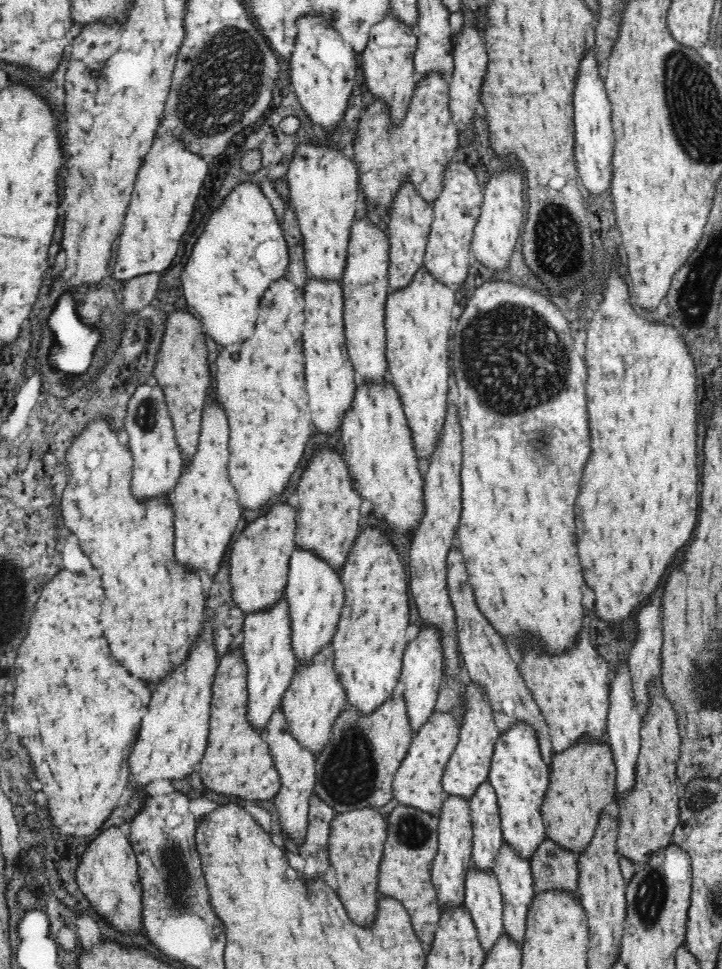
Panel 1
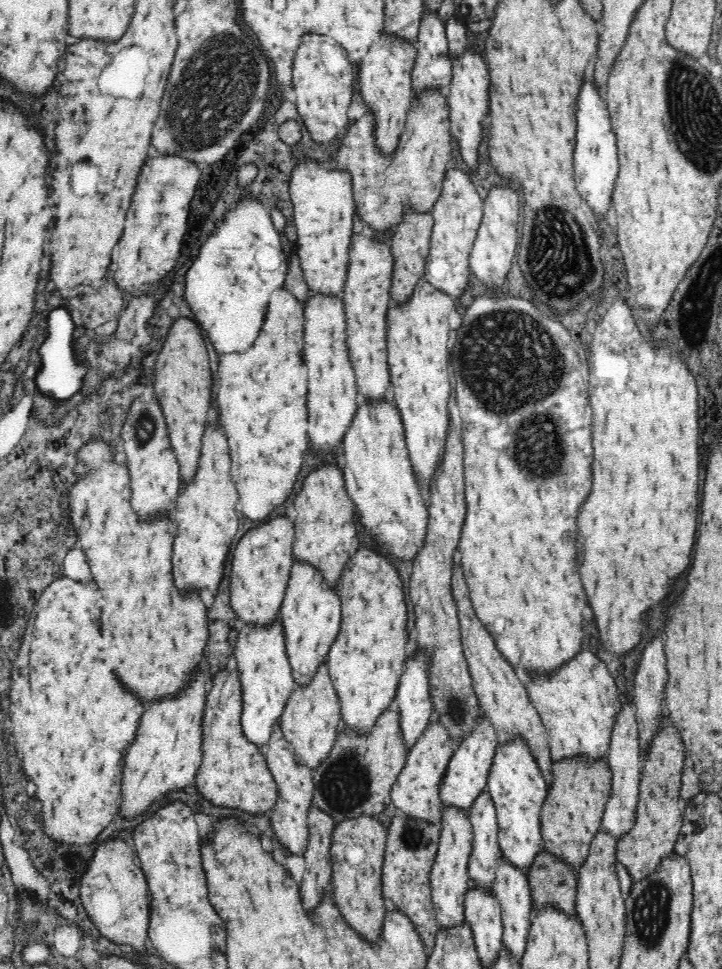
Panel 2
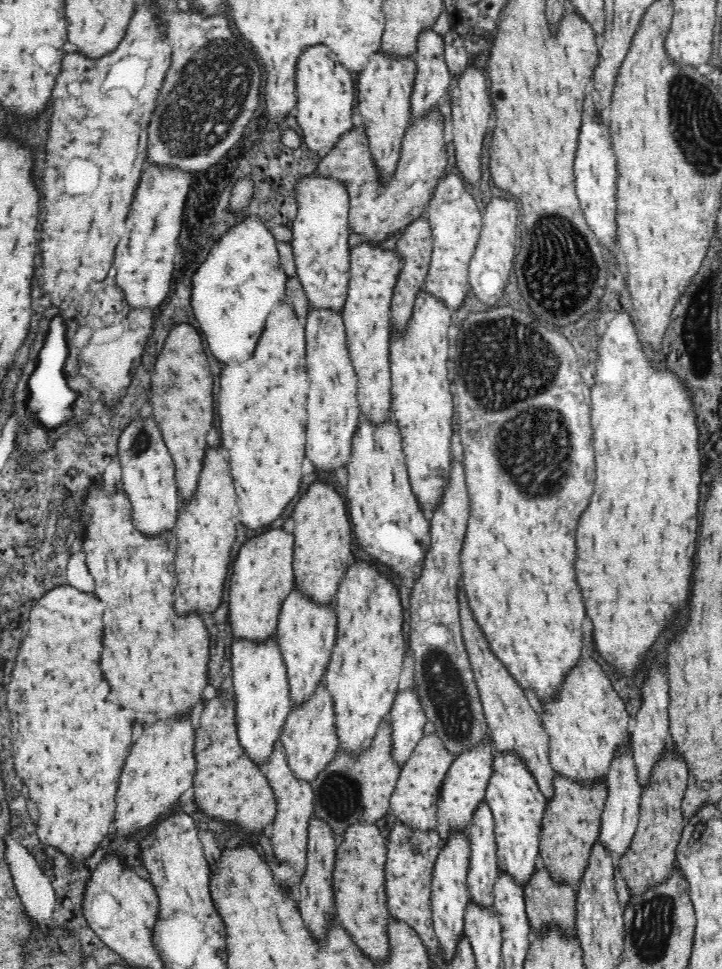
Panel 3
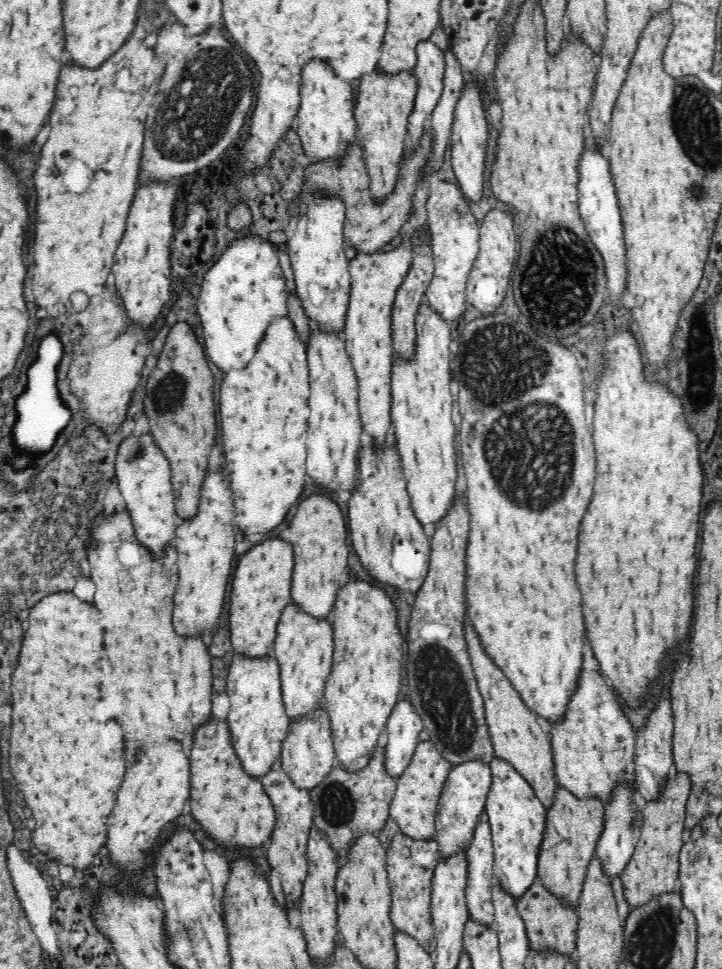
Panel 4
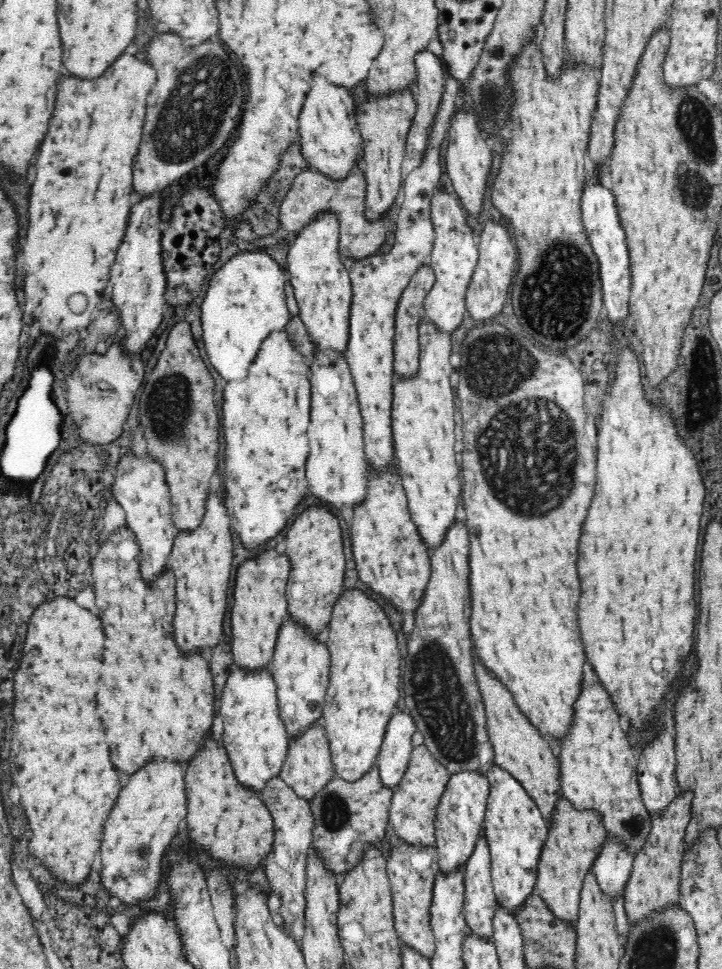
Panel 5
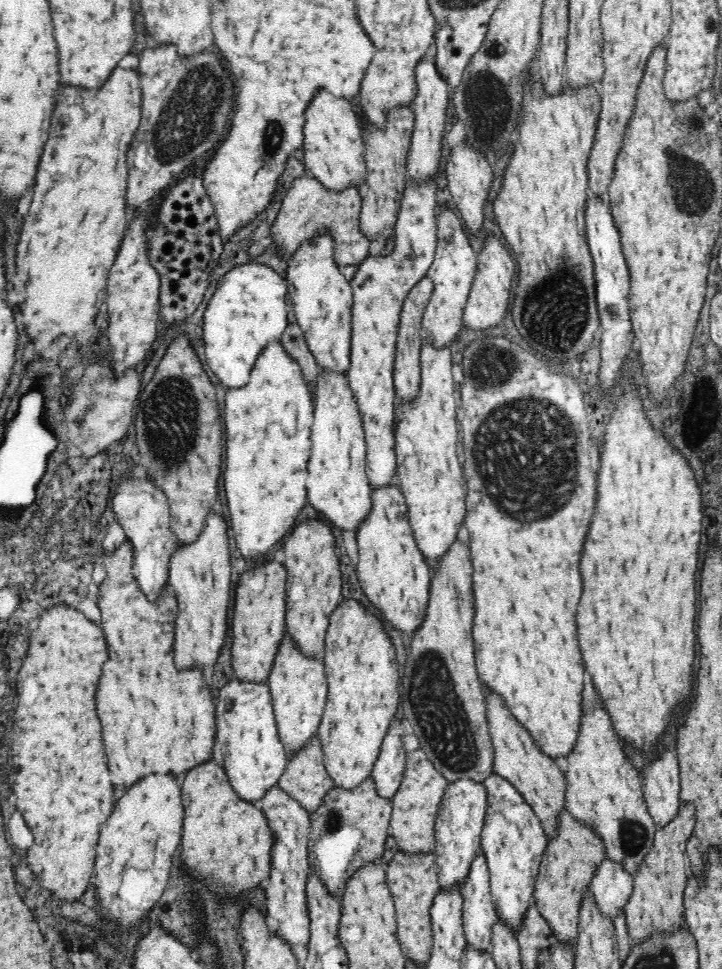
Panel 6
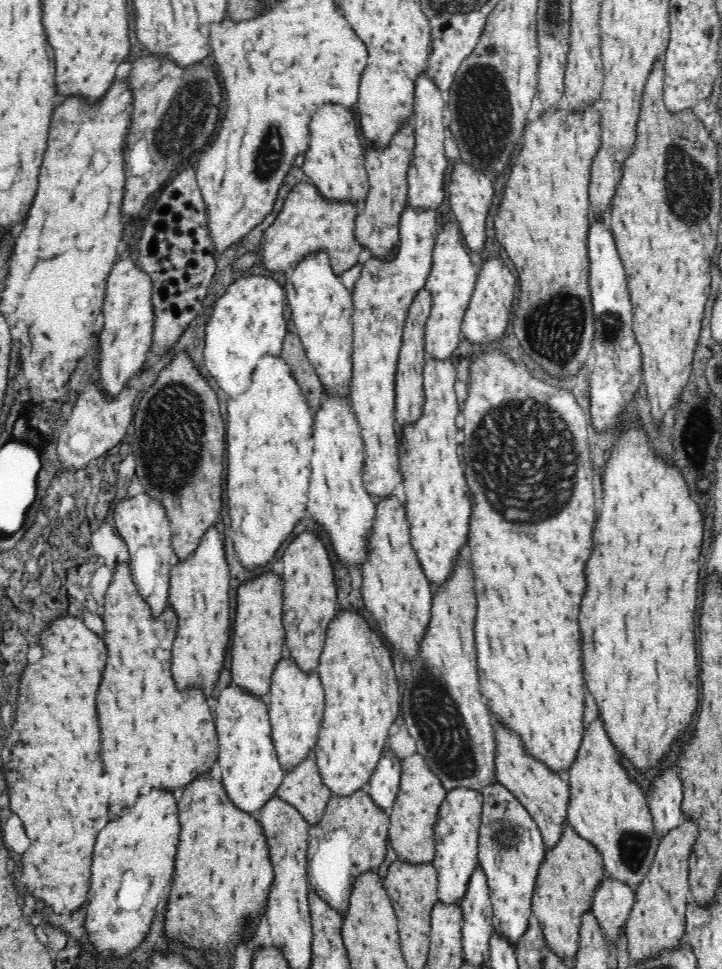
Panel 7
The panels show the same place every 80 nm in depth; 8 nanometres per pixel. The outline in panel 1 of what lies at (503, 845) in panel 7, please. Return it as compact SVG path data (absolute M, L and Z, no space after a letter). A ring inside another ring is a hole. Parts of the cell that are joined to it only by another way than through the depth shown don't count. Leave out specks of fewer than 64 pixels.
M516 721L494 747L488 781L498 799L502 839L513 847L523 858L532 858L538 846L546 839L545 823L541 806L549 785L550 767L545 764L538 747L537 735L532 725Z

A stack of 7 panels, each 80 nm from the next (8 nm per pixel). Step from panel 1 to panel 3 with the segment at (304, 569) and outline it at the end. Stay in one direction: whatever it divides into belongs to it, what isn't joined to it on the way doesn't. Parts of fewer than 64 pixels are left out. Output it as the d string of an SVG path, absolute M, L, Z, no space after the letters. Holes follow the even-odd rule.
M294 585L281 606L276 632L277 646L285 660L286 678L289 680L291 708L306 701L319 685L324 684L327 664L334 651L336 638L337 613L333 601L318 605L298 585Z

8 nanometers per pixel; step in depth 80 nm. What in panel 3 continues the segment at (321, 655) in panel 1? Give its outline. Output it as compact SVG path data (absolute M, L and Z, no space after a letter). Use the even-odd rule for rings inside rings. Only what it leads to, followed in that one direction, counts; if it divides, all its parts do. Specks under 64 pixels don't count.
M325 684L319 685L310 698L294 705L281 730L282 747L290 771L298 780L310 783L335 759L338 748L337 725L334 724L333 700Z

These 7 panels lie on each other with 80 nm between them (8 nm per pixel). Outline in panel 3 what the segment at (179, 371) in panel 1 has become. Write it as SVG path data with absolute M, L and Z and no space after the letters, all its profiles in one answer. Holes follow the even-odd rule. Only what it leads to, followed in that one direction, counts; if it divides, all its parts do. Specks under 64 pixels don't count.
M179 323L172 326L161 352L158 354L155 369L152 372L152 386L148 402L152 406L152 415L157 417L158 427L161 428L162 439L173 457L175 476L178 487L180 504L188 502L194 496L202 470L202 456L206 454L206 436L214 422L214 400L212 400L212 372L208 358L204 353L199 329Z

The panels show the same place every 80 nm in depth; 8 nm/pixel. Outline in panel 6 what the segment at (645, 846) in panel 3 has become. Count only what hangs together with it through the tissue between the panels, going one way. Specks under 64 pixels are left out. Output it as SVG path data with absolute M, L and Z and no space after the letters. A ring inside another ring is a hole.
M692 803L681 804L672 822L664 828L656 828L653 847L634 876L633 893L624 910L628 936L633 944L650 939L654 932L676 932L684 923L686 847L696 824L695 810Z

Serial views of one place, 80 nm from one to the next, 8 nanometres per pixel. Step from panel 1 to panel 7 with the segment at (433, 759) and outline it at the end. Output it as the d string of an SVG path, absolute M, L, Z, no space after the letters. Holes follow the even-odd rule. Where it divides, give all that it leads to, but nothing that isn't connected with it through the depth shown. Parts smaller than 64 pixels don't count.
M415 753L401 762L400 786L388 814L390 819L388 839L398 859L414 865L433 862L435 822L447 793L440 779L430 771L420 754Z

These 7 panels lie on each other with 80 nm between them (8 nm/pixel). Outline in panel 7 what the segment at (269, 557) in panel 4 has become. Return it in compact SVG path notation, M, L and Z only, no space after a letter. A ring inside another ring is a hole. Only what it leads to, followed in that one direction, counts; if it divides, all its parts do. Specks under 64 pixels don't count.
M272 572L256 576L237 588L231 635L231 683L244 692L267 701L271 676L285 655L285 627L282 612L282 579Z

